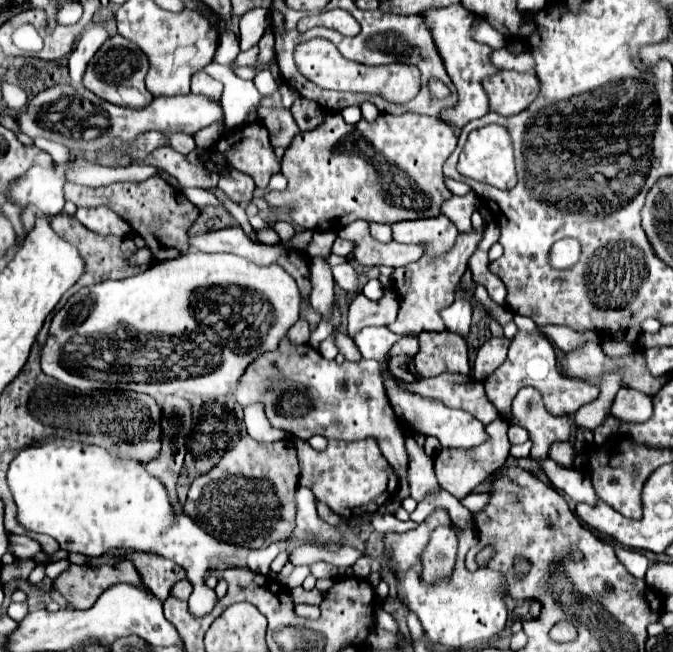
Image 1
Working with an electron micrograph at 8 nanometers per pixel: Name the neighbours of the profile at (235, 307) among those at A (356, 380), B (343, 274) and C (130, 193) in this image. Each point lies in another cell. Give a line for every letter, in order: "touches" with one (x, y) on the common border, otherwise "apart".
A: touches (253, 361)
B: apart
C: touches (172, 258)

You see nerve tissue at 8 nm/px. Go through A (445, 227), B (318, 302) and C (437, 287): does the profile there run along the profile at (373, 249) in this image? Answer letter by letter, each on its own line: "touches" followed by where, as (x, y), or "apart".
A: touches (410, 242)
B: apart
C: touches (402, 266)

